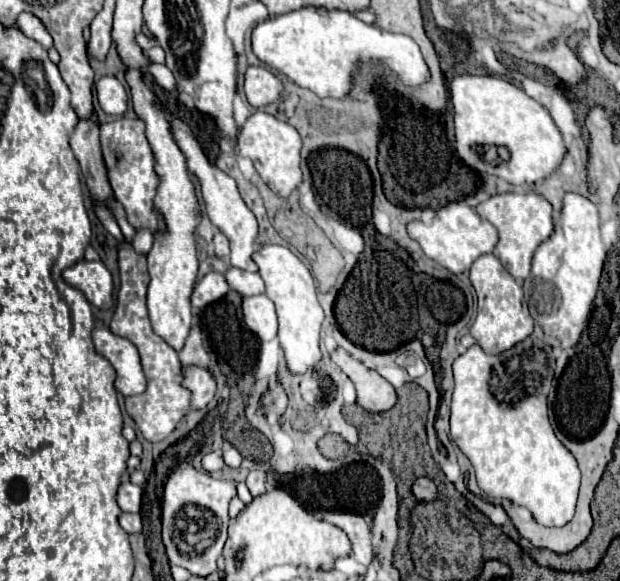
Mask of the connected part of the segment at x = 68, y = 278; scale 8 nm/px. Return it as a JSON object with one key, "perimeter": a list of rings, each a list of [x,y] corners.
{"perimeter":[[[78,261],[76,265],[64,269],[62,279],[80,289],[92,307],[110,309],[112,303],[112,275],[102,261]]]}

